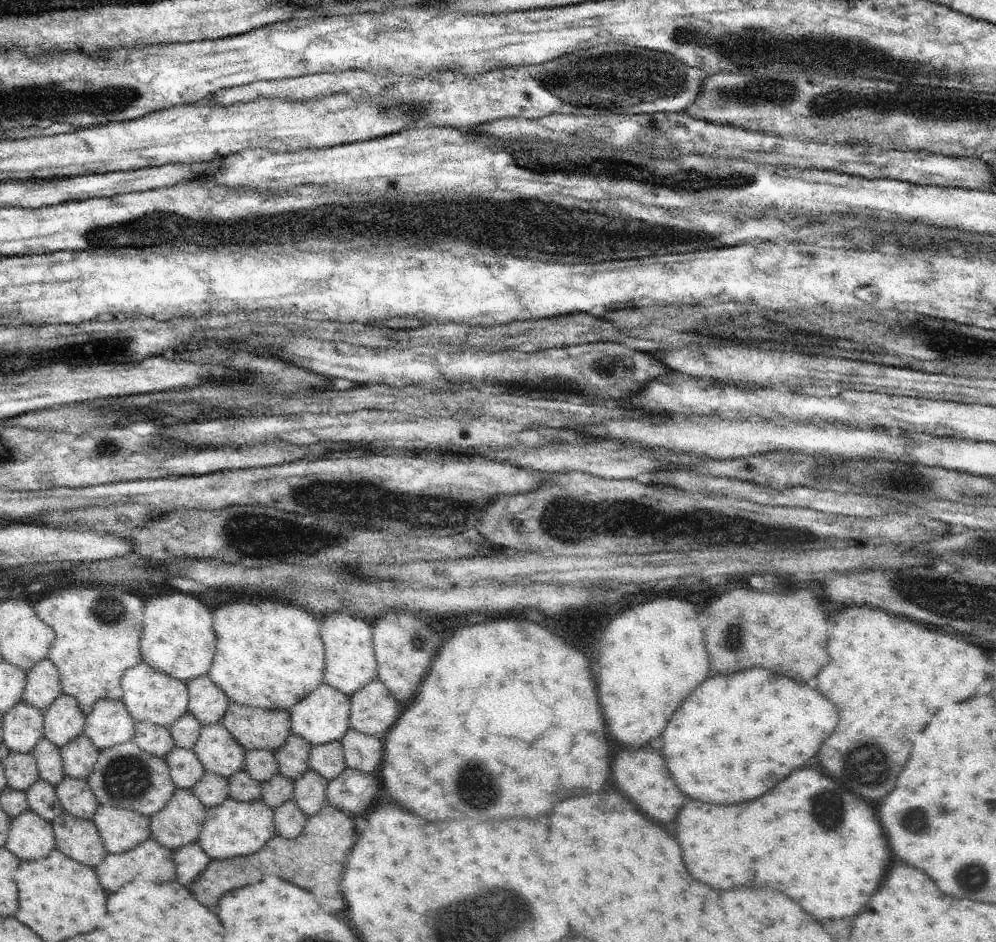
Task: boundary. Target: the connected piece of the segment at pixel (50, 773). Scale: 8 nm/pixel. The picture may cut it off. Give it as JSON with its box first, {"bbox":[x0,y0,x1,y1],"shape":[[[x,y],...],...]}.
{"bbox":[31,736,65,787],"shape":[[[42,736],[31,754],[37,762],[39,778],[55,787],[62,782],[65,770],[60,748]]]}

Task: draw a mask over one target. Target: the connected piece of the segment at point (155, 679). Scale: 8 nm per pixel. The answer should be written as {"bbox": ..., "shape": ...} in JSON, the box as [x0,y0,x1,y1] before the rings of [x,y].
{"bbox":[121,661,189,728],"shape":[[[146,661],[128,668],[121,678],[122,702],[136,722],[152,722],[154,726],[169,728],[178,718],[188,712],[189,694],[187,683],[168,674],[154,670]]]}

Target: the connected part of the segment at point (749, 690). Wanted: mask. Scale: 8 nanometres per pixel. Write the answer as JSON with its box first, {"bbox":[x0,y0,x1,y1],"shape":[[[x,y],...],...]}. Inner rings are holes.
{"bbox":[660,668,838,804],"shape":[[[750,668],[738,674],[710,678],[698,686],[676,710],[661,734],[660,752],[684,796],[704,804],[740,804],[760,798],[788,778],[788,774],[800,766],[808,766],[822,742],[836,728],[836,722],[838,712],[834,704],[818,690],[810,690],[808,686],[800,686],[784,676],[776,676],[772,670]]]}

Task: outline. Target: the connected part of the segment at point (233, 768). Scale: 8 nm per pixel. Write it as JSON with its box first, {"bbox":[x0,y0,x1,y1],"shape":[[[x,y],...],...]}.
{"bbox":[193,721,246,779],"shape":[[[222,721],[202,726],[193,750],[204,765],[205,772],[229,779],[245,768],[246,750],[224,728]]]}

